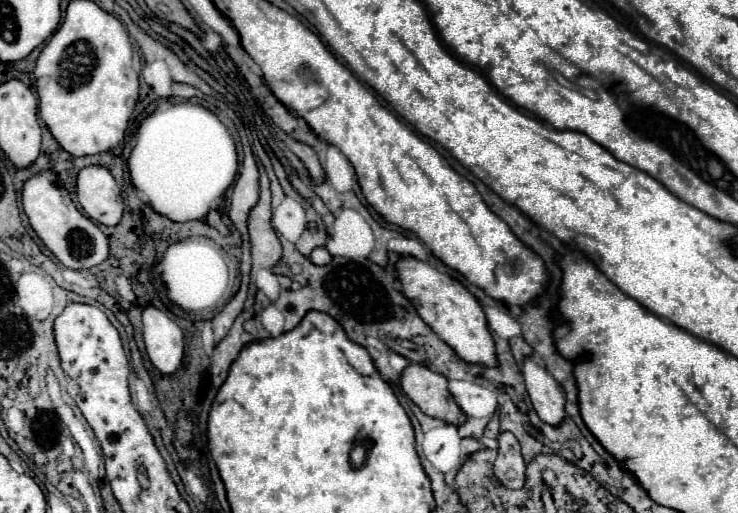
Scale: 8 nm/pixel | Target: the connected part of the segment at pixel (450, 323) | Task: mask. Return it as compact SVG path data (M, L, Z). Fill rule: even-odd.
M401 256L397 260L395 268L397 268L403 296L413 304L413 308L425 320L425 324L457 352L459 358L463 358L465 362L485 364L485 366L497 364L495 344L493 344L491 332L487 328L483 308L461 282L457 282L449 274L439 272L431 264L417 260L413 256Z

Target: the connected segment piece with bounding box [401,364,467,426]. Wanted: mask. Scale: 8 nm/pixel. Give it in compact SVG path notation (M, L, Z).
M409 364L403 370L401 388L427 416L455 426L467 420L447 388L447 378L423 364Z

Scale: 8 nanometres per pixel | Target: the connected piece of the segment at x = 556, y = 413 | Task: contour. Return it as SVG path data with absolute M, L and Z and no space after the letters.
M533 356L523 360L521 372L539 418L547 424L559 424L565 418L565 392L559 382Z

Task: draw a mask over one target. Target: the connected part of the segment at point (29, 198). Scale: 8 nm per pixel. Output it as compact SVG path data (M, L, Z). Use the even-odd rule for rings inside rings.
M41 172L39 176L33 176L25 182L21 198L29 224L63 266L71 270L87 270L99 266L109 258L109 240L91 218L75 208L69 192L55 178L57 176L51 172Z

